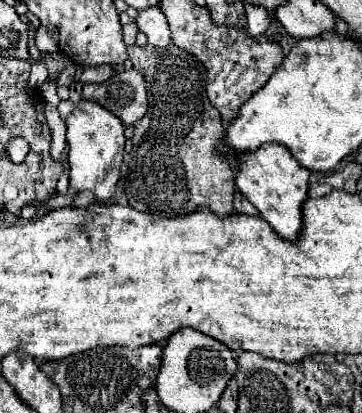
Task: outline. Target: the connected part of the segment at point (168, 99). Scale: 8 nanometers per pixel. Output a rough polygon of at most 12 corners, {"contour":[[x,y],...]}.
{"contour":[[131,46],[149,110],[121,176],[129,206],[235,214],[203,64]]}

